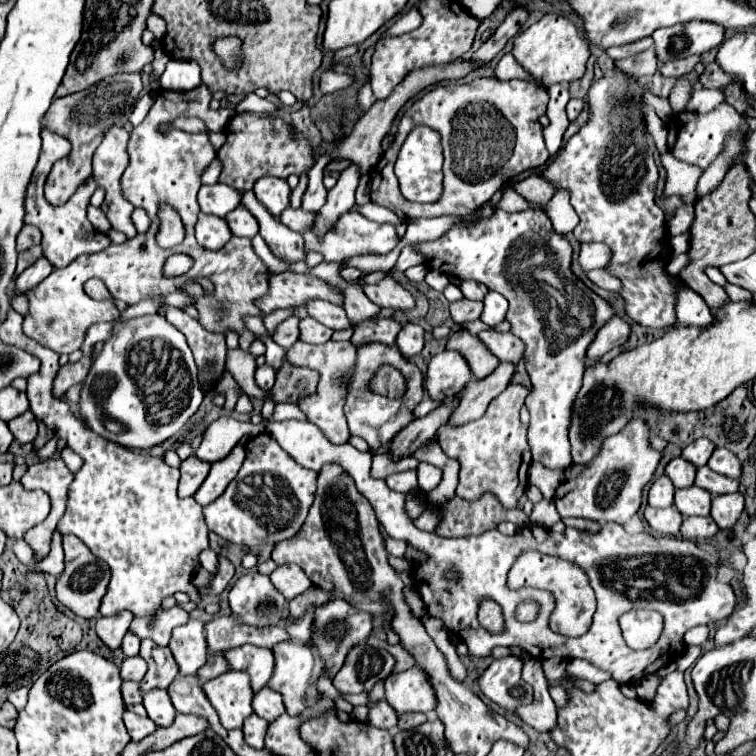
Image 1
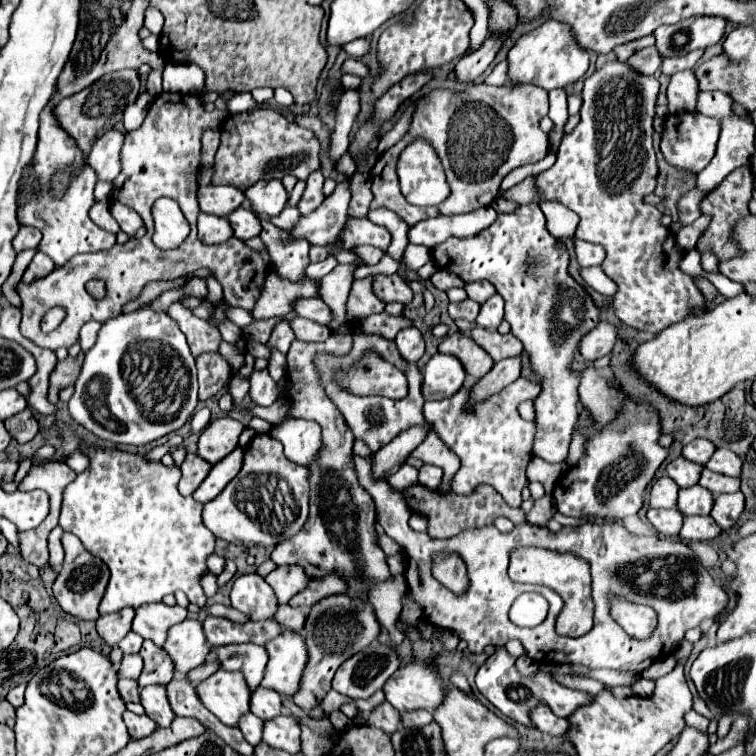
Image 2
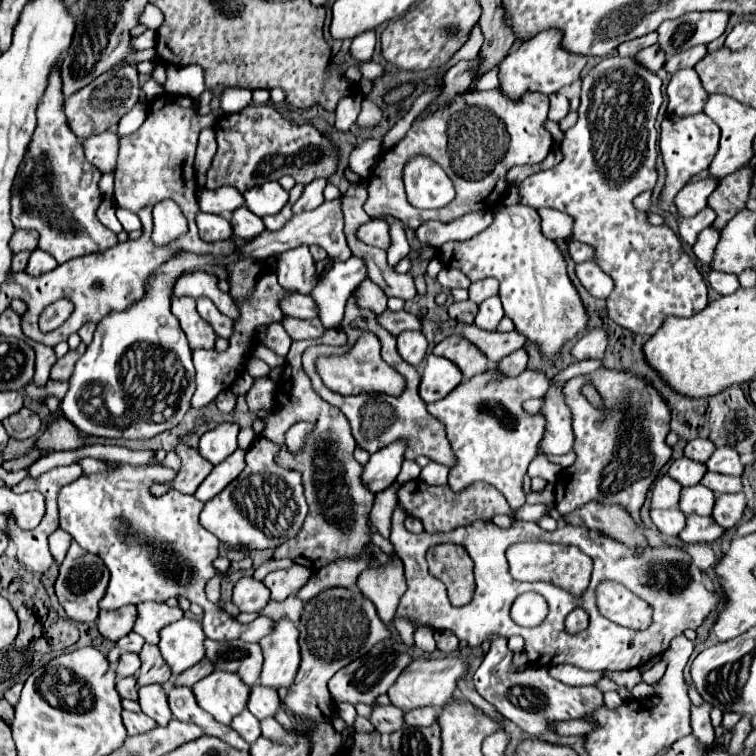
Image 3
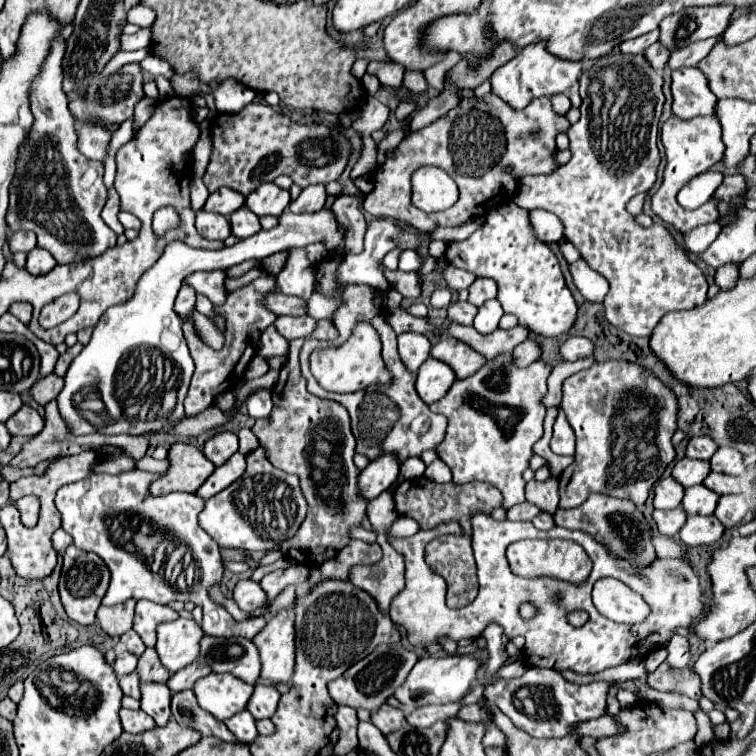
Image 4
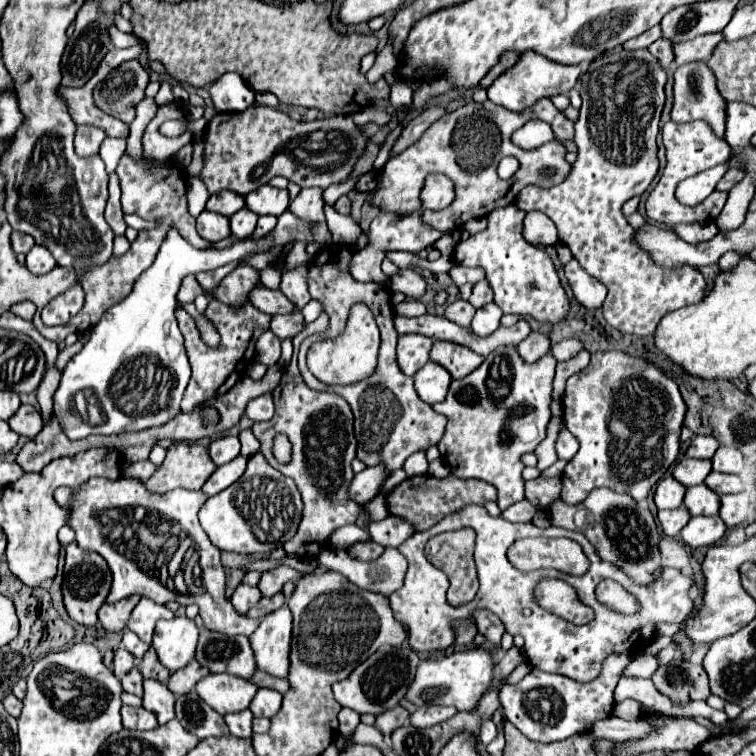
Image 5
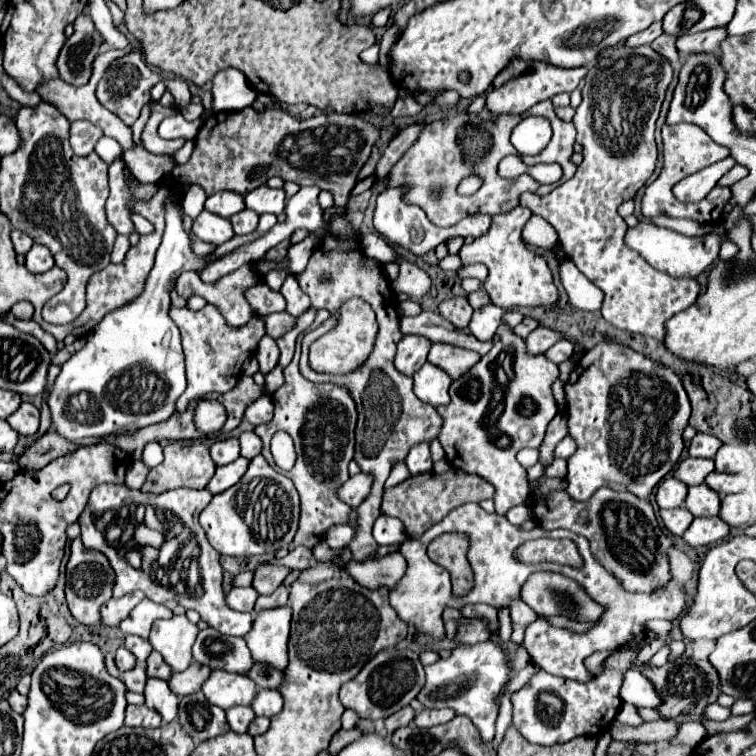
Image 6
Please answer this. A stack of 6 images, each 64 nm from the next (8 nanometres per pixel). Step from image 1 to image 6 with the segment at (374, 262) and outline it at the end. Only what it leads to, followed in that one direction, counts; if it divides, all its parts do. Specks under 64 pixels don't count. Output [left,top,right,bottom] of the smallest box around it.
[48,198,204,440]

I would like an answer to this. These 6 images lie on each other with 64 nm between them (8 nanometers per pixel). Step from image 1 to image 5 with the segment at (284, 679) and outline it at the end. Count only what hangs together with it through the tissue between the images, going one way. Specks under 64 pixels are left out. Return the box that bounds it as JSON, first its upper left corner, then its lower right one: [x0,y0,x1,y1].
[250,608,292,678]

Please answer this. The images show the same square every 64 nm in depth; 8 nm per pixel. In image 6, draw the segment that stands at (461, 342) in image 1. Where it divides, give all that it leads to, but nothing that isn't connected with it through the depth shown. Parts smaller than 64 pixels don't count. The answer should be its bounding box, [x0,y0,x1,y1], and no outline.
[428,344,480,380]

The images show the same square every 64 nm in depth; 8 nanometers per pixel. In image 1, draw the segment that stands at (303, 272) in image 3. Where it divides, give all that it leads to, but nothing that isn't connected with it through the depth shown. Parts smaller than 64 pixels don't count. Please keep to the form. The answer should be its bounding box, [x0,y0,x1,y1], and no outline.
[242,192,306,264]

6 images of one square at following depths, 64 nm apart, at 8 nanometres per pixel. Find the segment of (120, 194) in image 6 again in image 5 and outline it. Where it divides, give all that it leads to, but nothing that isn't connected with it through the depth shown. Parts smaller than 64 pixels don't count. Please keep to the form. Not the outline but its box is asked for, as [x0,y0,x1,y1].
[106,172,126,234]

